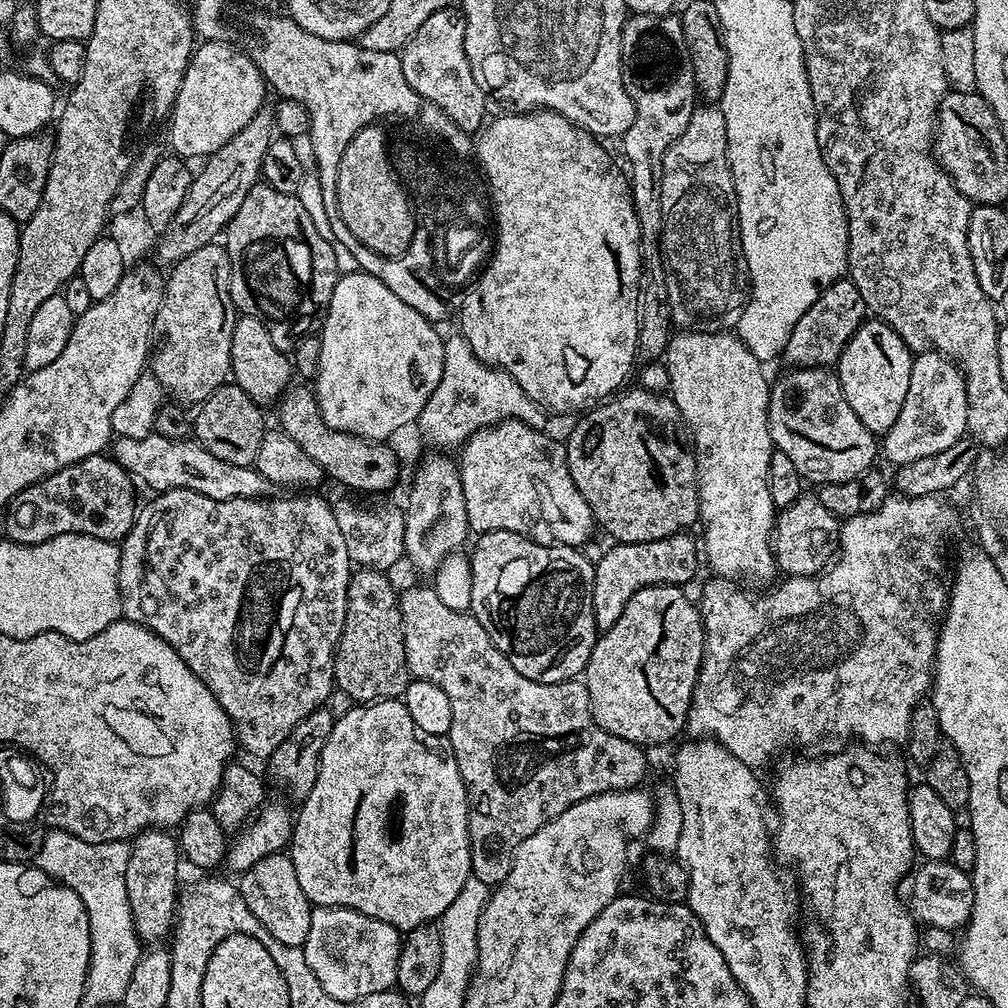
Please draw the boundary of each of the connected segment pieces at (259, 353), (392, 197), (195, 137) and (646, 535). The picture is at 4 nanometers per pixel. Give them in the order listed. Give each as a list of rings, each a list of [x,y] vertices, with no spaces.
[[[237,315],[230,342],[230,358],[232,359],[231,379],[261,406],[275,405],[293,383],[294,369],[289,353],[274,346],[272,335],[262,322],[258,322],[258,318]]]
[[[378,125],[364,127],[350,140],[334,175],[342,218],[360,244],[380,256],[401,256],[411,249],[418,225],[413,221],[413,213],[406,203],[404,185],[391,174],[389,164],[384,161],[384,147]]]
[[[220,42],[201,43],[188,60],[182,86],[167,121],[171,151],[181,158],[214,155],[246,126],[246,122],[250,122],[250,118],[254,118],[254,114],[258,114],[260,108],[265,107],[266,85],[255,59],[251,55],[231,52],[224,46]]]
[[[639,386],[633,388],[633,392],[625,391],[585,411],[566,439],[568,469],[574,486],[582,498],[586,498],[597,525],[605,528],[613,536],[613,541],[622,544],[641,544],[674,536],[677,532],[691,529],[691,524],[695,525],[700,519],[696,453],[689,445],[688,448],[684,445],[686,432],[682,427],[678,406],[672,401],[671,395],[657,395]]]

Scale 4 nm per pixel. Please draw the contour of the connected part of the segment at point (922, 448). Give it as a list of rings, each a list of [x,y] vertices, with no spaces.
[[[924,350],[913,359],[906,402],[898,414],[898,422],[882,436],[882,456],[894,466],[914,463],[918,458],[939,454],[965,439],[968,431],[968,395],[964,374],[938,350]]]

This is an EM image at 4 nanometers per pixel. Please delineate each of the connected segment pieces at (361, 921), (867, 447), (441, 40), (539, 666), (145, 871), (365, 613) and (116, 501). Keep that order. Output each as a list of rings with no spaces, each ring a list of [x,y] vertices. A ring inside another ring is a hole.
[[[316,906],[310,914],[310,934],[306,934],[303,950],[314,978],[322,982],[322,990],[330,998],[353,1001],[387,992],[395,985],[401,939],[399,928],[353,908]]]
[[[793,367],[788,371],[792,372],[771,385],[768,425],[775,451],[786,454],[786,458],[798,466],[798,474],[813,486],[857,480],[875,465],[872,463],[876,456],[878,460],[878,440],[858,422],[858,414],[854,414],[850,402],[846,402],[846,394],[842,394],[839,375],[828,368]]]
[[[456,6],[443,8],[438,10],[438,14],[430,14],[430,18],[426,18],[426,22],[418,26],[418,34],[410,38],[403,52],[399,53],[399,58],[402,62],[402,74],[406,74],[406,82],[410,82],[413,90],[426,98],[429,105],[436,107],[437,104],[440,107],[437,109],[459,131],[472,134],[485,123],[486,94],[478,86],[472,73],[472,61],[464,43],[465,38],[466,18],[463,11]]]
[[[482,532],[475,539],[476,545],[473,546],[472,552],[470,551],[472,566],[472,607],[470,611],[478,622],[482,622],[486,634],[490,634],[490,642],[494,642],[494,646],[498,646],[498,650],[502,650],[502,654],[506,654],[506,658],[510,658],[510,666],[514,666],[514,670],[518,670],[518,674],[522,674],[534,682],[557,684],[563,680],[577,679],[587,666],[592,647],[596,645],[598,639],[596,619],[592,613],[592,591],[596,573],[593,561],[591,559],[588,561],[583,556],[583,551],[565,548],[558,544],[535,544],[534,541],[528,540],[516,532]],[[555,664],[556,672],[548,672]]]
[[[150,828],[131,841],[130,862],[126,862],[126,890],[130,894],[130,914],[134,914],[134,930],[141,945],[163,945],[173,931],[178,911],[176,871],[180,864],[182,853],[171,831]]]
[[[357,567],[348,583],[346,618],[336,657],[332,663],[335,687],[350,694],[355,702],[375,702],[403,697],[410,679],[402,634],[398,588],[388,581],[389,573]]]
[[[111,455],[82,458],[82,462],[50,474],[16,497],[8,520],[7,539],[19,544],[41,544],[58,534],[81,532],[103,540],[123,541],[138,515],[132,484],[133,477]]]

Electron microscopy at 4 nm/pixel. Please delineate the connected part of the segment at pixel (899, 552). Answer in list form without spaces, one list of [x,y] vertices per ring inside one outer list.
[[[892,494],[882,502],[882,506],[878,506],[878,510],[851,516],[840,525],[838,555],[819,575],[790,576],[781,579],[775,586],[760,591],[749,590],[734,580],[711,578],[712,580],[706,581],[700,600],[698,596],[698,607],[704,618],[704,661],[700,663],[691,711],[694,724],[696,720],[697,726],[704,731],[701,733],[711,734],[719,744],[729,748],[736,758],[754,770],[766,767],[783,748],[788,748],[791,744],[797,744],[800,748],[812,748],[815,744],[822,743],[827,736],[841,736],[844,740],[853,736],[854,739],[861,740],[864,743],[861,745],[864,746],[903,745],[908,739],[910,718],[916,705],[929,695],[933,687],[938,625],[944,609],[948,607],[950,564],[948,568],[944,561],[944,540],[955,534],[956,516],[940,500],[943,499],[936,496],[909,497]]]

